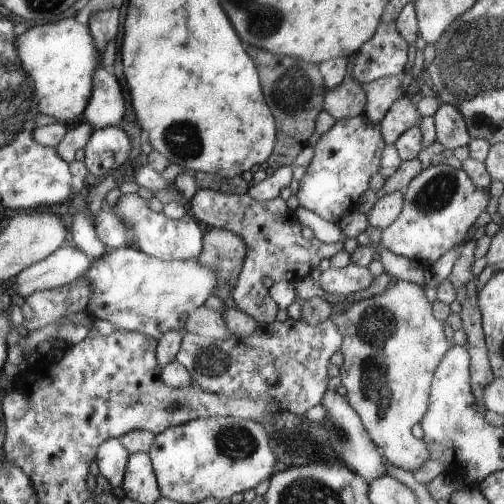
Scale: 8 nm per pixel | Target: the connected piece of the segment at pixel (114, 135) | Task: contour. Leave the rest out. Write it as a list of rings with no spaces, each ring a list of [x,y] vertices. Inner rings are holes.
[[[117,126],[94,129],[84,146],[84,162],[96,178],[104,179],[110,170],[120,168],[130,158],[130,136]]]

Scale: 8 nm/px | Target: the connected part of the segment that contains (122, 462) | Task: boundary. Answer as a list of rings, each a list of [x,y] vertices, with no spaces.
[[[119,438],[104,441],[99,446],[96,453],[99,474],[108,479],[112,488],[123,486],[123,478],[126,476],[127,462],[130,458],[131,452]]]

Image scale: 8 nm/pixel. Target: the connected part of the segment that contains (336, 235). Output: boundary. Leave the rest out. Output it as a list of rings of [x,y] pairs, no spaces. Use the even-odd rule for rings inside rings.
[[[302,207],[296,208],[295,214],[304,226],[308,226],[308,228],[314,232],[314,236],[320,239],[320,242],[328,244],[343,242],[344,248],[349,254],[352,254],[352,252],[356,250],[356,246],[358,246],[356,239],[346,237],[337,224],[328,222],[320,218],[317,214],[314,214],[311,210]]]

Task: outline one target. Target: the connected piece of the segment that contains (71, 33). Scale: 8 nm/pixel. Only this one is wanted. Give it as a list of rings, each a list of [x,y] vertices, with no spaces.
[[[74,18],[60,19],[60,22],[34,25],[19,36],[15,42],[20,55],[20,62],[24,70],[31,75],[35,82],[36,98],[39,98],[40,114],[54,116],[58,122],[69,126],[88,106],[92,89],[95,88],[95,72],[100,67],[100,52],[95,37],[88,30],[88,24],[80,24]]]

